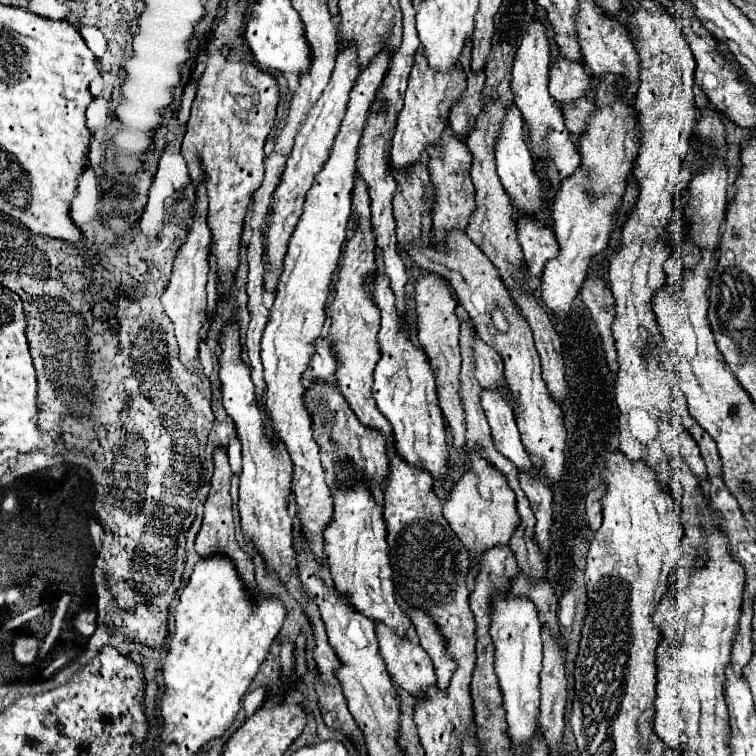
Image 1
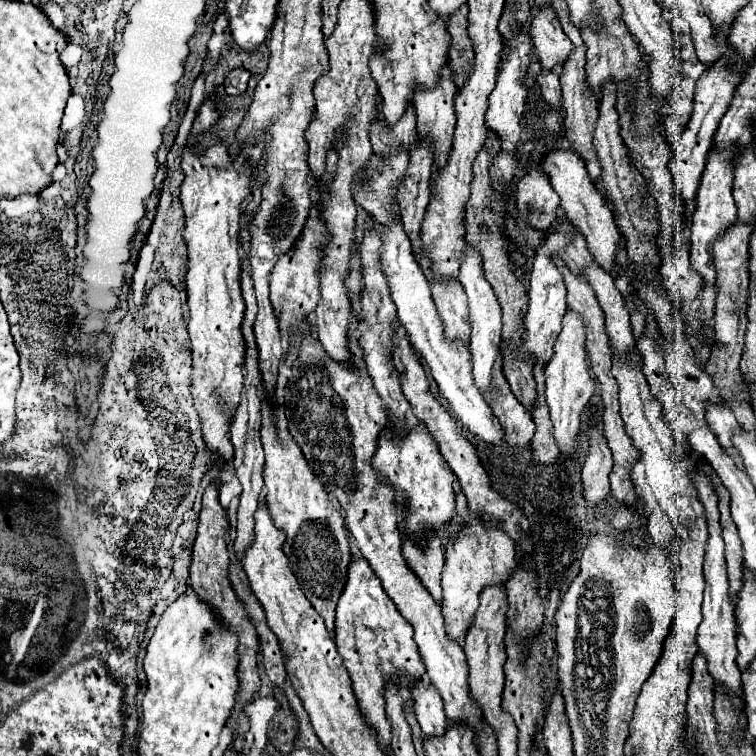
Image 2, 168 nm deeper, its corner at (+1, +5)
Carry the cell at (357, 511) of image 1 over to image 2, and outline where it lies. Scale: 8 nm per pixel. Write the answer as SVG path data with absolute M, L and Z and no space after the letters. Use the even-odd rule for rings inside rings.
M351 555L347 583L337 603L337 619L335 619L335 639L339 655L345 661L345 667L353 679L353 689L359 699L359 709L365 713L369 725L375 727L379 743L385 753L391 755L389 737L391 727L385 717L385 699L383 689L389 679L397 679L397 671L405 671L411 679L419 679L425 673L423 661L417 651L417 643L413 639L413 625L397 611L391 603L389 595L385 595L381 581L375 571L369 567L369 561L361 555Z

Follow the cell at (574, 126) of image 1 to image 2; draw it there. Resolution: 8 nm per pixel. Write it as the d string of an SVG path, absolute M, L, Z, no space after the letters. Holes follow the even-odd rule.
M557 65L553 71L541 71L537 77L539 89L543 99L553 107L553 109L563 109L563 95L561 95L561 65Z

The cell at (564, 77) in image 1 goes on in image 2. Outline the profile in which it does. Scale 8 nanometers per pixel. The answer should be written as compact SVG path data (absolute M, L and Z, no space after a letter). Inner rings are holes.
M551 7L541 9L533 17L529 35L533 39L537 59L545 71L551 71L555 65L563 65L575 49L569 37L563 33Z

